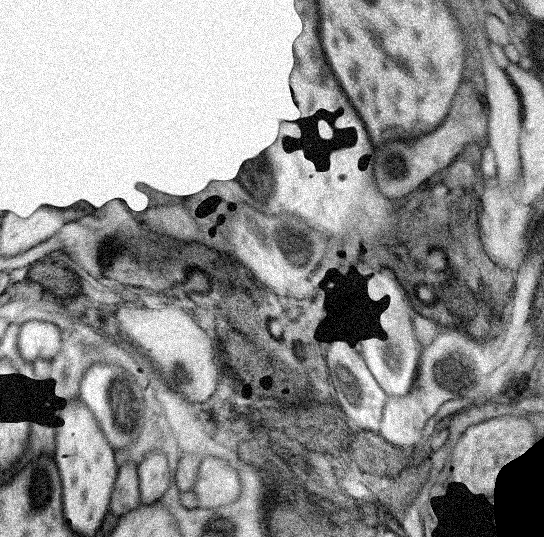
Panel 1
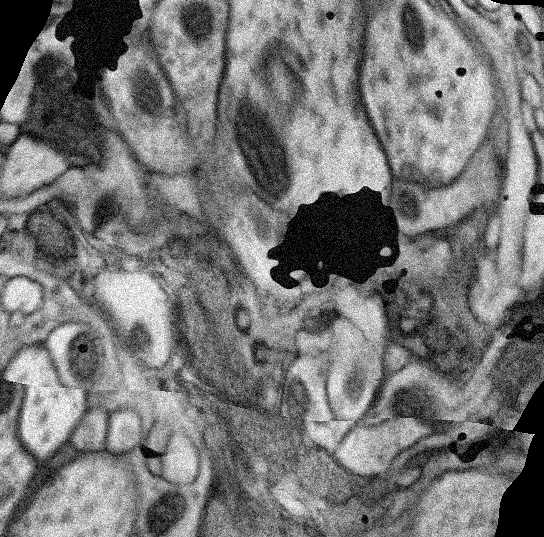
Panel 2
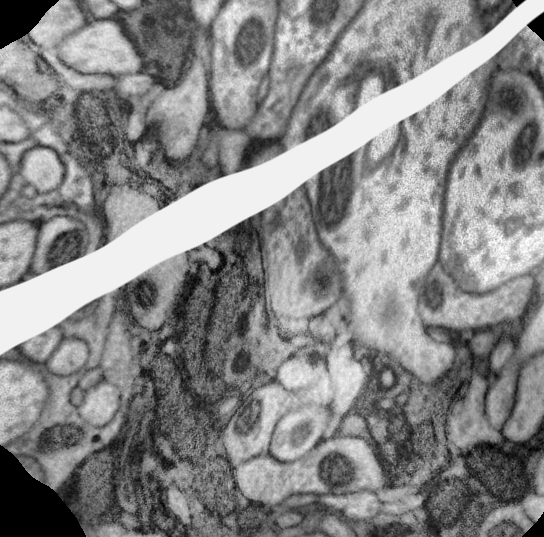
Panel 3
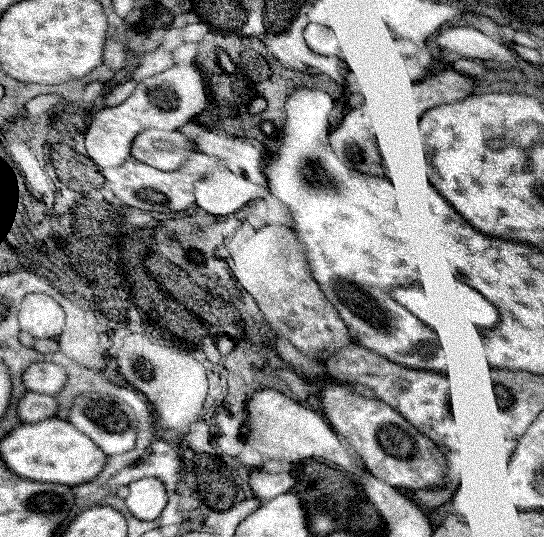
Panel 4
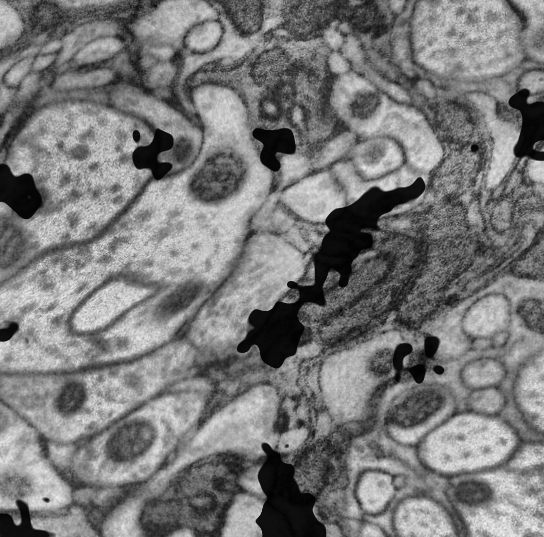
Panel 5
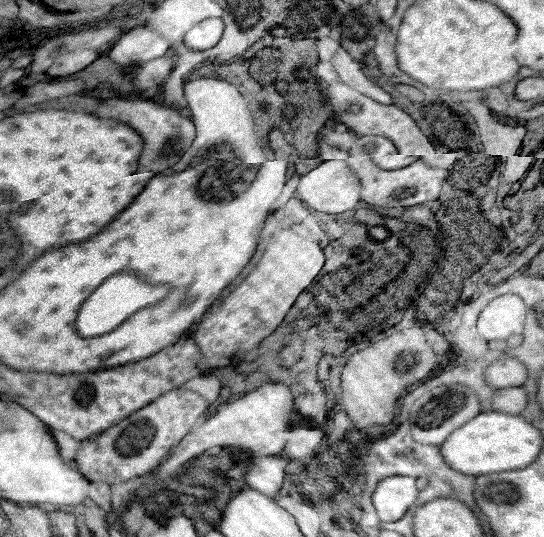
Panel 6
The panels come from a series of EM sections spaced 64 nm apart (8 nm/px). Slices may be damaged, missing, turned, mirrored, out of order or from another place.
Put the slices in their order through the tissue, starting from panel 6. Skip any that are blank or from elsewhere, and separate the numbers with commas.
6, 5, 4, 3, 2, 1

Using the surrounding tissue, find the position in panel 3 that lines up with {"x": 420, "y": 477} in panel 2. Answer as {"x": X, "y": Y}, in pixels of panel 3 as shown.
{"x": 297, "y": 525}

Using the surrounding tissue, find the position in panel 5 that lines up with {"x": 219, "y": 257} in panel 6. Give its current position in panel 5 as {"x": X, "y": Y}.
{"x": 212, "y": 258}

